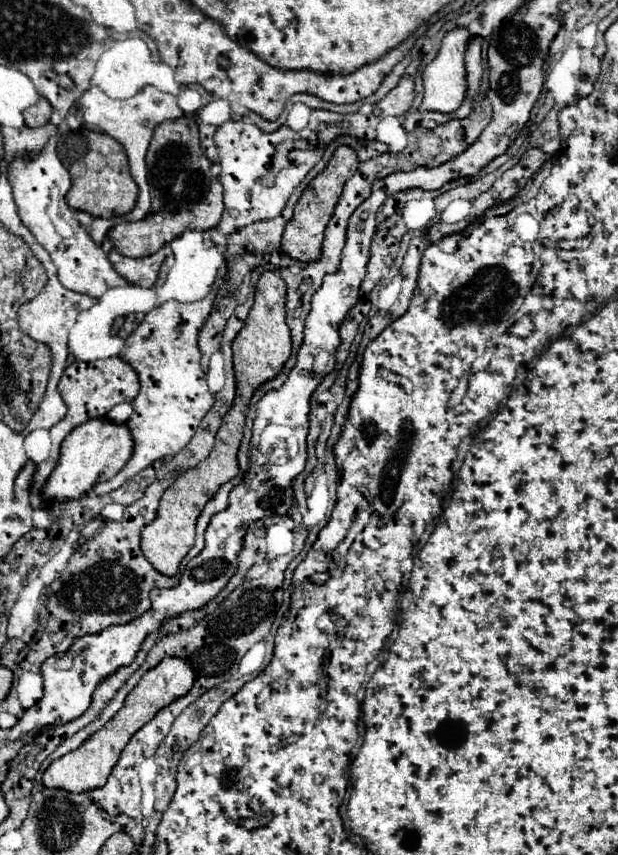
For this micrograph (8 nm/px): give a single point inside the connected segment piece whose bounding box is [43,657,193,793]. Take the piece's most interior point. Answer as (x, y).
(86, 768)

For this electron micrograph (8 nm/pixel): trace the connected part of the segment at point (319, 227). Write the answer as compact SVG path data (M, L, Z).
M339 145L331 157L331 161L327 163L327 167L307 185L307 189L303 191L303 195L299 197L293 217L291 221L285 225L285 233L281 239L281 249L299 261L317 261L321 257L321 241L323 241L323 231L333 215L333 209L337 205L337 199L343 191L345 181L357 171L357 155L353 151L353 147L347 145Z

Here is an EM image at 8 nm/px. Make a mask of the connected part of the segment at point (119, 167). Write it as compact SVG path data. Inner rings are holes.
M89 129L69 131L59 137L57 151L71 175L71 189L65 195L71 209L85 211L93 217L119 217L135 207L137 185L129 173L127 155L113 137Z

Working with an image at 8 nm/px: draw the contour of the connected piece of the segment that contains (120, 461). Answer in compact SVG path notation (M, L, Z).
M91 419L79 427L75 427L61 443L61 455L51 471L47 483L41 489L45 501L65 503L79 499L83 493L91 491L97 483L109 481L113 475L121 471L121 467L129 461L133 453L133 439L125 425L111 423L107 419Z

